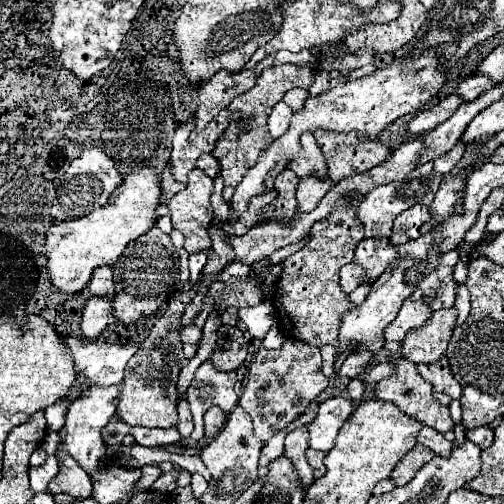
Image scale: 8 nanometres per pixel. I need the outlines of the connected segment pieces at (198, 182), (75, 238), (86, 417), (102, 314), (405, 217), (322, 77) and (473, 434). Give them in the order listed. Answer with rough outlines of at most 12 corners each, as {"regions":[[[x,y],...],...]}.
{"regions":[[[199,168],[171,198],[189,254],[209,250],[213,180]],[[141,168],[109,202],[47,232],[53,286],[75,294],[157,222],[161,176]],[[91,386],[69,406],[65,450],[87,474],[105,464],[101,430],[119,386]],[[109,298],[87,300],[81,318],[85,338],[97,338],[113,318]],[[415,204],[393,222],[393,232],[405,232],[411,240],[419,238],[429,208]],[[319,70],[313,86],[309,88],[311,96],[327,92],[329,72]],[[487,426],[465,432],[465,438],[481,450],[493,444],[493,430]]]}

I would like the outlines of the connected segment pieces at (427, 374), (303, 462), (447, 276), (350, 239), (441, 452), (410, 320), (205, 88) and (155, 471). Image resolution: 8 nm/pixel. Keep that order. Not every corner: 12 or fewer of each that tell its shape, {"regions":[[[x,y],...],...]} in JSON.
{"regions":[[[445,356],[417,364],[435,392],[461,398],[463,388],[451,374]],[[307,424],[285,436],[285,456],[297,468],[301,482],[313,482],[311,466],[305,458],[309,448]],[[445,252],[431,274],[407,272],[433,310],[455,304],[453,268],[459,252]],[[359,194],[281,262],[273,302],[289,336],[337,346],[355,306],[339,270],[365,236]],[[421,428],[417,442],[441,458],[451,456],[453,444],[437,430]],[[415,290],[401,306],[385,340],[403,340],[421,328],[433,310]],[[221,70],[203,82],[195,114],[201,132],[235,96],[255,72]],[[145,466],[137,492],[145,492],[161,476],[159,466]]]}

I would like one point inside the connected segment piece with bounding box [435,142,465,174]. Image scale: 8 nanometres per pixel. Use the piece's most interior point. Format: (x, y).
(445, 164)

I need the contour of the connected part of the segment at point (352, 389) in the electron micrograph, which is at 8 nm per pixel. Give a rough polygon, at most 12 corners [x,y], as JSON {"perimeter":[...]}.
{"perimeter":[[353,378],[347,392],[353,400],[361,400],[365,380]]}

